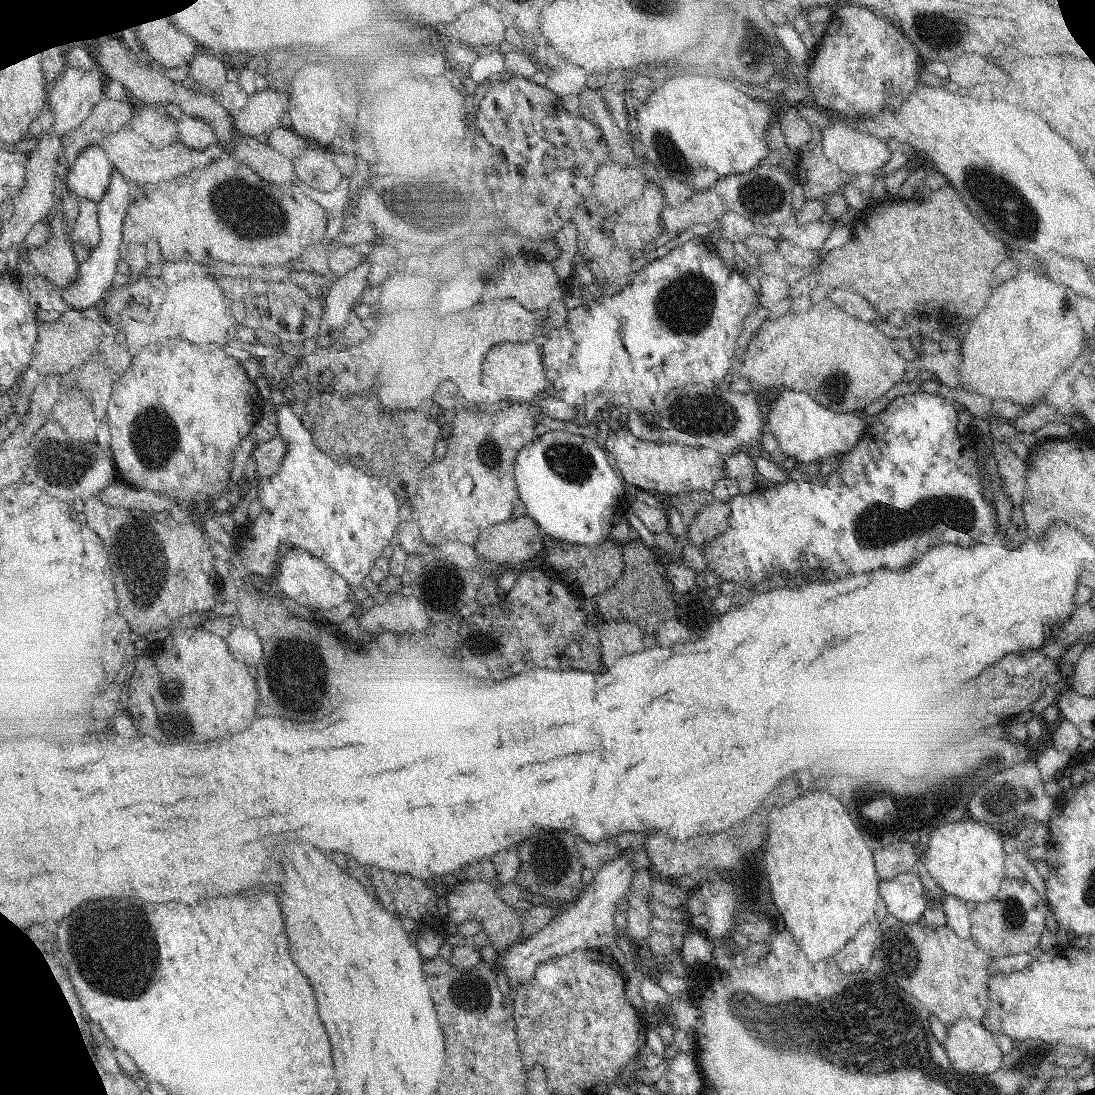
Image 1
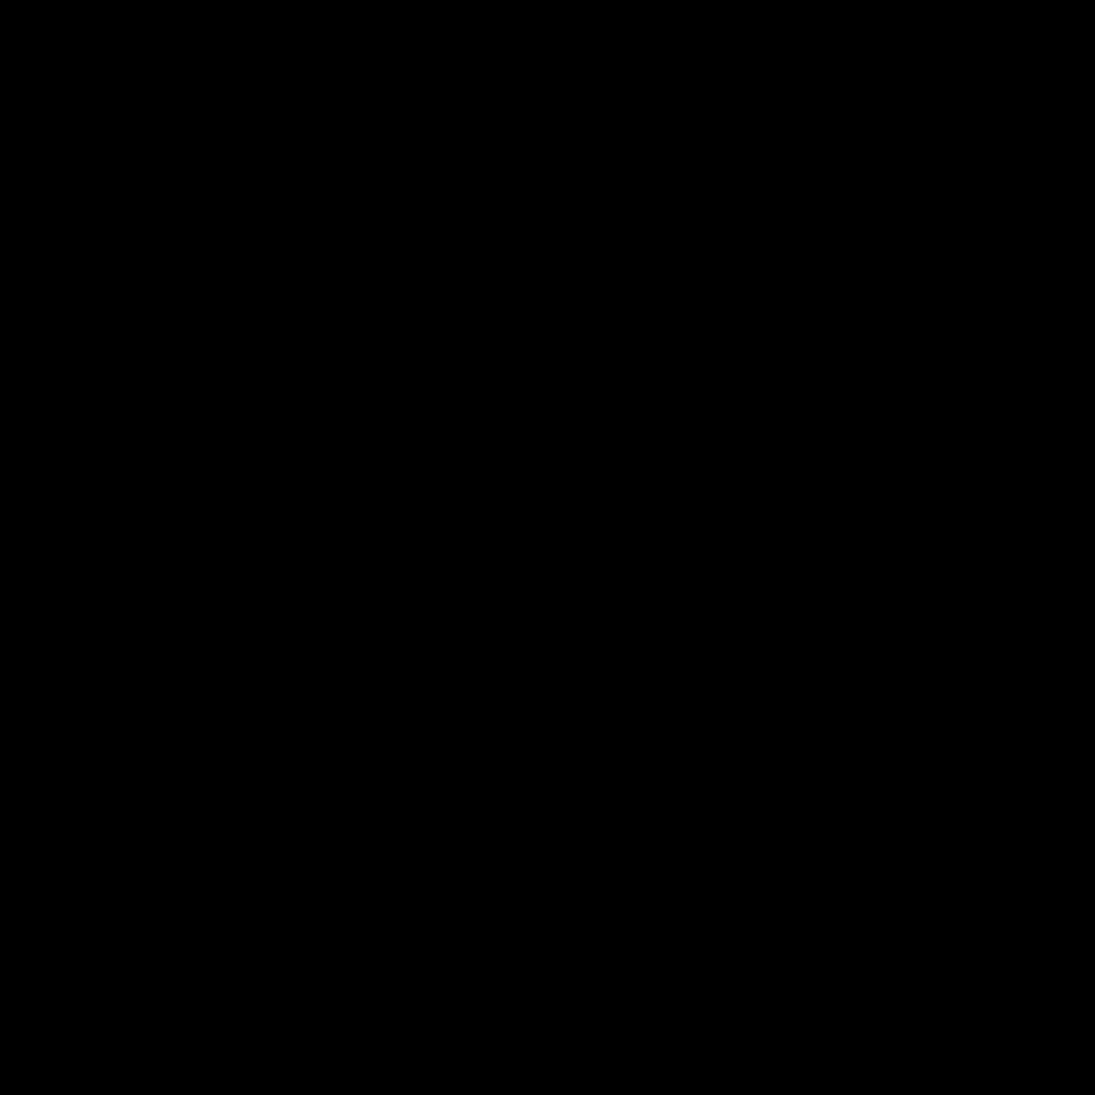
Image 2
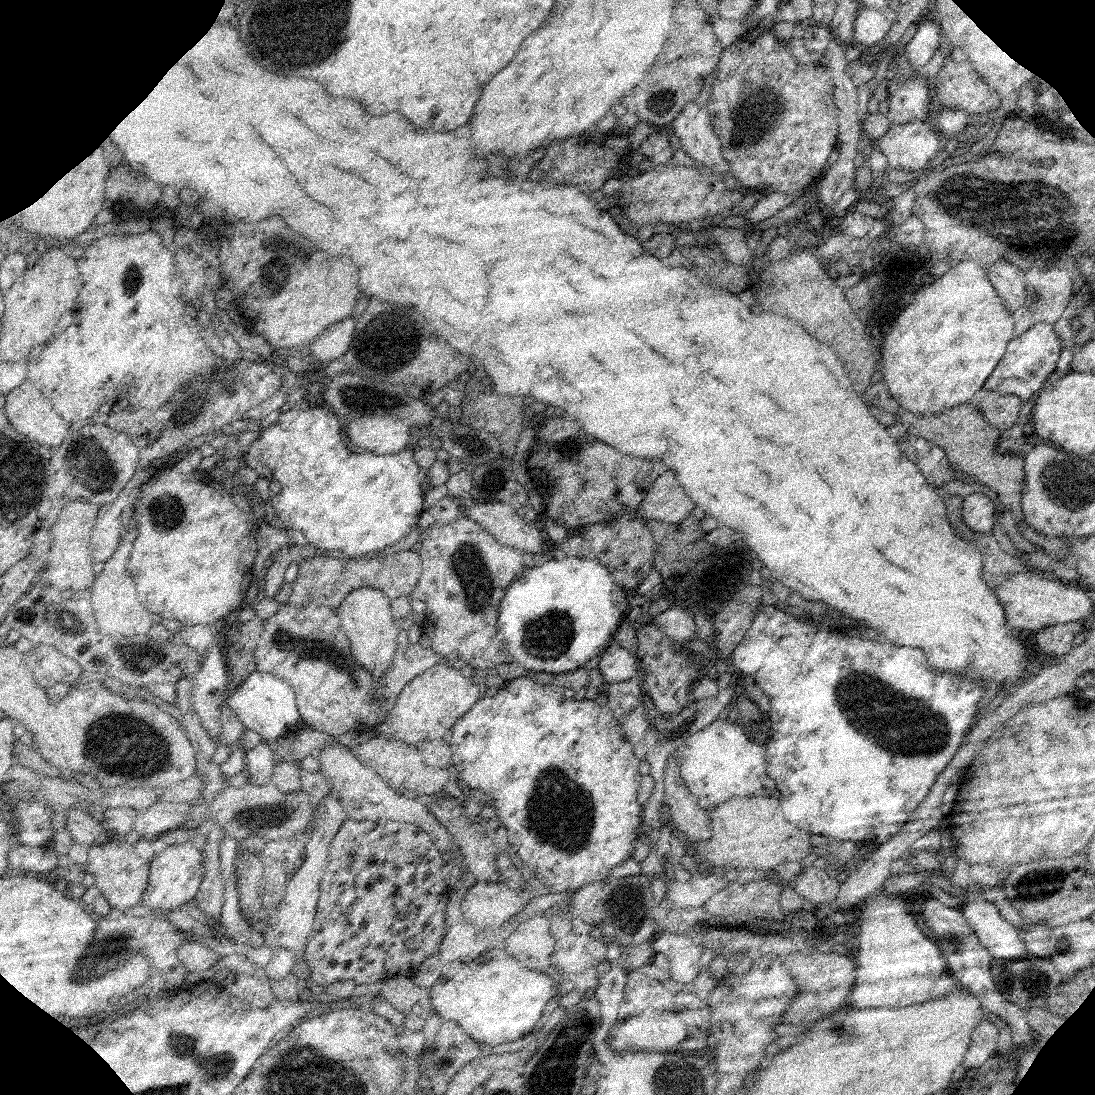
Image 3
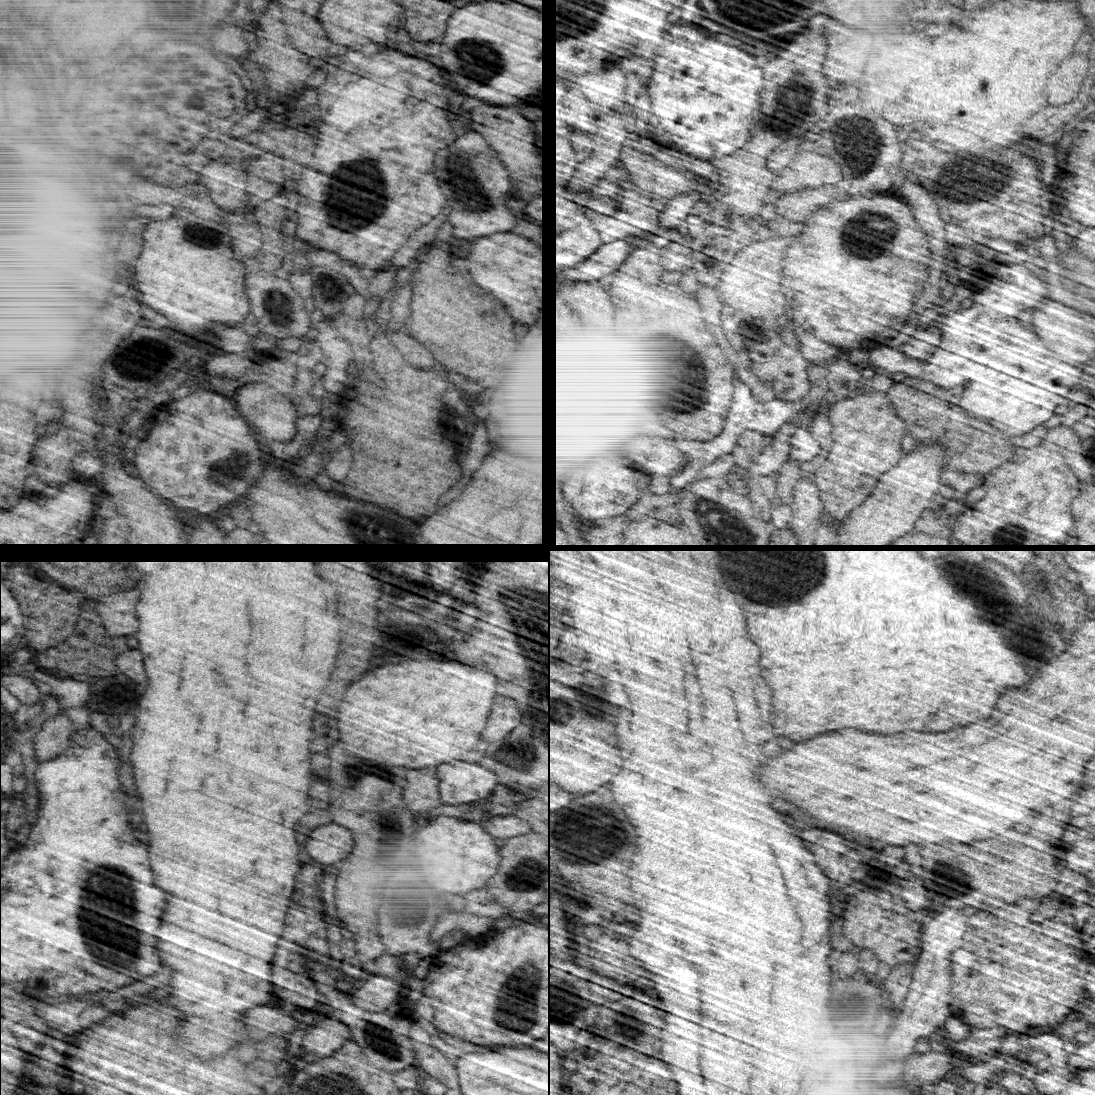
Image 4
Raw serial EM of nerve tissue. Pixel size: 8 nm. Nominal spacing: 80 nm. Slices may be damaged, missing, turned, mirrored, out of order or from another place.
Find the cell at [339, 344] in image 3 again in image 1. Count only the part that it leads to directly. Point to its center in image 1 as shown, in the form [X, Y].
[244, 644]

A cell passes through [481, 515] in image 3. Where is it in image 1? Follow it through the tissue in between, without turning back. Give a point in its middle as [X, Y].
[515, 541]

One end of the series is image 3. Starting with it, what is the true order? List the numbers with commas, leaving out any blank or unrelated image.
3, 4, 1

